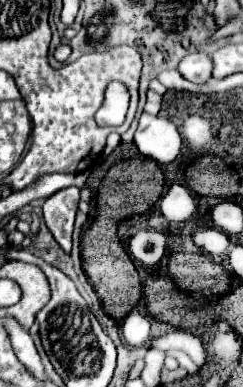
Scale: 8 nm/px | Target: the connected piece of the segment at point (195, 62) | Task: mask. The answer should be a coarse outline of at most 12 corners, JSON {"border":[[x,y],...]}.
{"border":[[190,53],[178,71],[192,83],[212,77],[212,59],[206,53]]}

